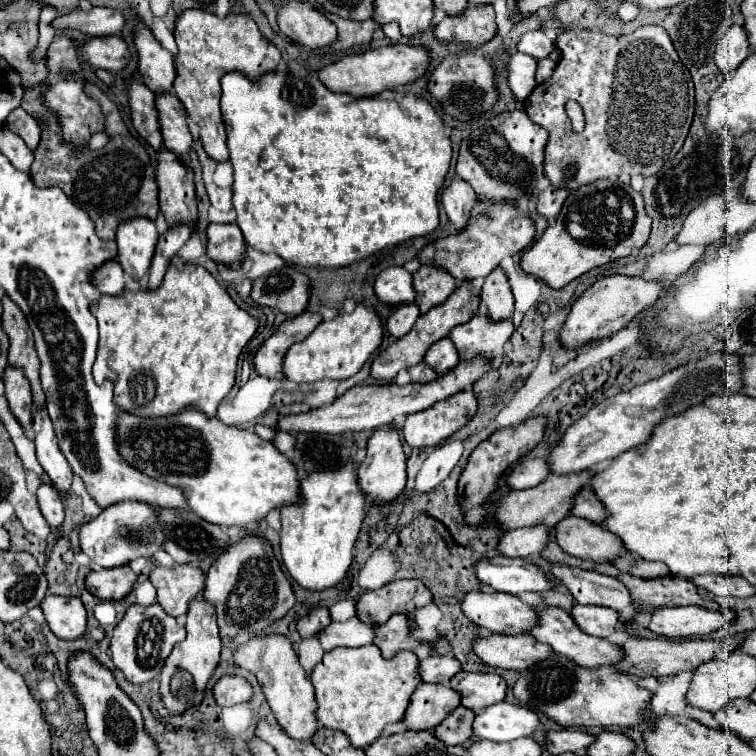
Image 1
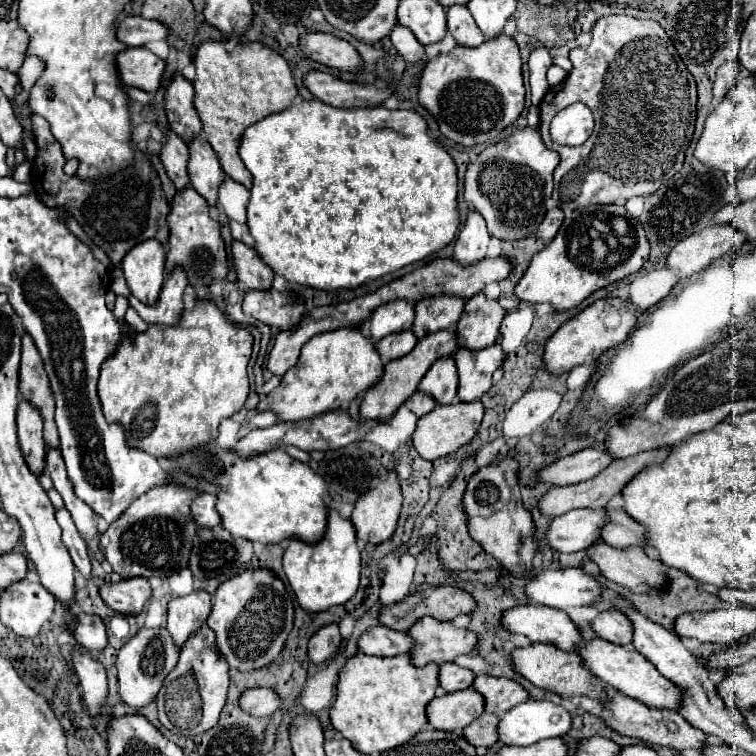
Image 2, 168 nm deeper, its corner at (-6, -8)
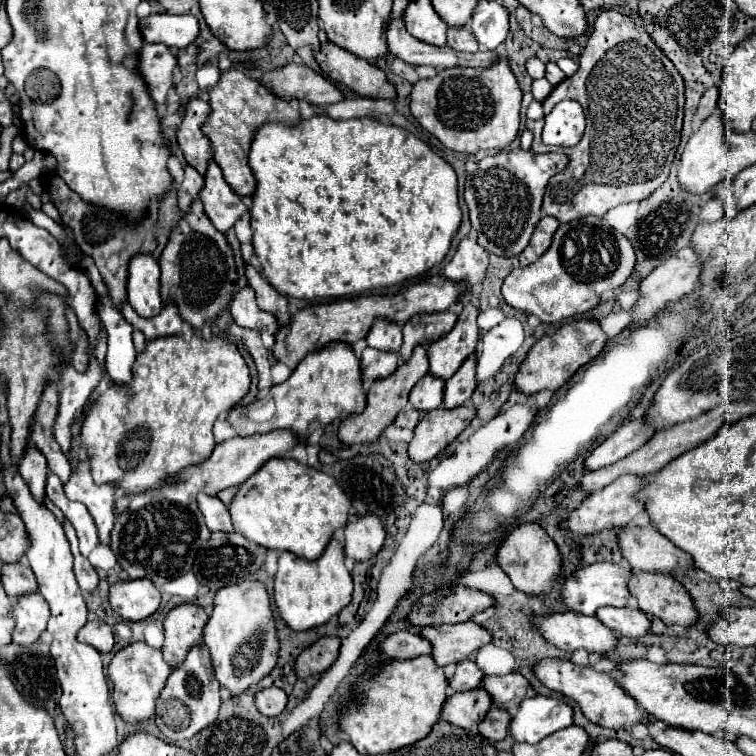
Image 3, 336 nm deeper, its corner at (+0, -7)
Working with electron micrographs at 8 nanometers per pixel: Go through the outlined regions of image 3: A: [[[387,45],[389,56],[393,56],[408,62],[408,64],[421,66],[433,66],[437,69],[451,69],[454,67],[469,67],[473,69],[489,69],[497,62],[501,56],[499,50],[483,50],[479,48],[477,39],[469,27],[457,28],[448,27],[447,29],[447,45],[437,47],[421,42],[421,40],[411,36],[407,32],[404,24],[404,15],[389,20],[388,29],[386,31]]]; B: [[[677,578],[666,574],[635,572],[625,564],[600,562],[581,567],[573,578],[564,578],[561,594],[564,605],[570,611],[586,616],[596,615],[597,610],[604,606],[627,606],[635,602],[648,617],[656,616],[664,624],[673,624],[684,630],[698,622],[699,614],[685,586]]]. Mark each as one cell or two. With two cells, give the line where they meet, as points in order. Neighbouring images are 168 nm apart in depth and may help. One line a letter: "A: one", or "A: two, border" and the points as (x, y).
A: two, border (445, 45), (467, 52), (479, 49)
B: two, border (635, 572), (627, 584), (634, 601)

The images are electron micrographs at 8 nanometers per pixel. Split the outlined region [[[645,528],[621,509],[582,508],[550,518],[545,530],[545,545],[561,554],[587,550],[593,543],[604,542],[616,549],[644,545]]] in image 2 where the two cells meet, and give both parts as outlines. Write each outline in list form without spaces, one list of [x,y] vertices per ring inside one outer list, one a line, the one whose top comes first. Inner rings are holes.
[[[582,508],[550,518],[545,545],[561,554],[587,550],[593,543],[602,542],[600,534],[606,513],[606,508]]]
[[[621,509],[607,510],[606,524],[602,526],[602,542],[624,549],[635,545],[644,545],[645,528],[637,523],[627,512]]]

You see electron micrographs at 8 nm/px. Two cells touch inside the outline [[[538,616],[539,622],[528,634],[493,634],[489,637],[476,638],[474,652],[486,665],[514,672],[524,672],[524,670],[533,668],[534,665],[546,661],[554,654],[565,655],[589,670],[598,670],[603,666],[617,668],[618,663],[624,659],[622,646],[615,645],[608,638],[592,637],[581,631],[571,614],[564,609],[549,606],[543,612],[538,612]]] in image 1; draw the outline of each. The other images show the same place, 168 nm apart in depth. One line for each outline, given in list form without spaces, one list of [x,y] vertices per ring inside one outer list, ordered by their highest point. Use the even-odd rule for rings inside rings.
[[[549,606],[543,612],[538,612],[539,622],[529,635],[536,637],[540,643],[546,643],[553,649],[554,654],[565,655],[572,661],[589,670],[598,670],[599,667],[609,666],[617,668],[618,663],[624,659],[622,646],[615,645],[608,638],[592,637],[581,631],[572,619],[571,614],[564,609],[555,606]]]
[[[493,634],[489,637],[478,637],[476,642],[474,642],[474,652],[486,665],[514,672],[524,672],[524,670],[533,668],[534,665],[546,661],[554,655],[553,649],[549,645],[540,643],[536,637],[532,637],[529,634]]]

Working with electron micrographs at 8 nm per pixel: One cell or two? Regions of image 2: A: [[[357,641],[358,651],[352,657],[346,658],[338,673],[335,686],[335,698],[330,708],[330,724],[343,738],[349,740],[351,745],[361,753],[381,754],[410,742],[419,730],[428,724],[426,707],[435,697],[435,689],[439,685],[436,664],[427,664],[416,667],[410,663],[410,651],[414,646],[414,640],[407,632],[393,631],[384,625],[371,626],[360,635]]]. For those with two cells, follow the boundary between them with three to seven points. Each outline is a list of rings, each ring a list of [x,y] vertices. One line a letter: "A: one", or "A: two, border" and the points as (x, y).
A: two, border (359, 652), (361, 651), (367, 655), (407, 653)

